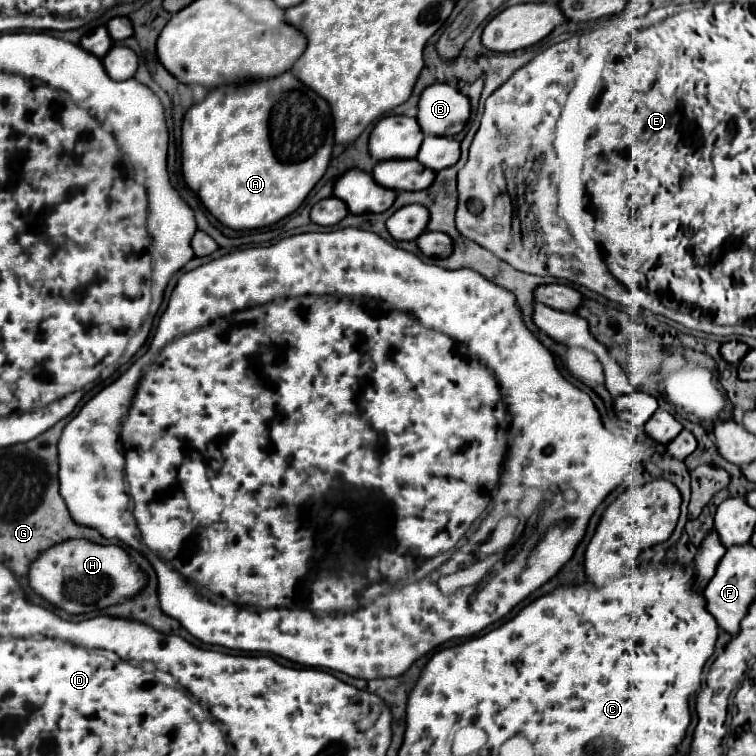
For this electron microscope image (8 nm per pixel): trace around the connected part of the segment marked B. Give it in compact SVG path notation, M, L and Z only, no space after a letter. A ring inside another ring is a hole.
M448 83L426 87L418 103L418 123L426 135L456 135L470 115L470 101Z

